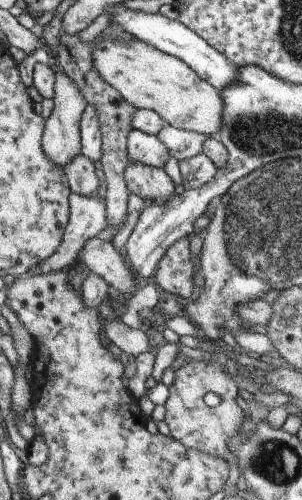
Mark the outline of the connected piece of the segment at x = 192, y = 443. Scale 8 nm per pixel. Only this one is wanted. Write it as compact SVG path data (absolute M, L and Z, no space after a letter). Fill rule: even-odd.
M180 358L174 367L174 380L168 387L168 397L164 402L164 421L169 427L169 435L187 449L197 449L228 459L228 438L242 425L242 404L236 395L236 383L223 372L215 360L209 362L189 362ZM211 392L219 398L215 406L207 406L203 396Z

